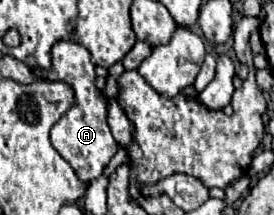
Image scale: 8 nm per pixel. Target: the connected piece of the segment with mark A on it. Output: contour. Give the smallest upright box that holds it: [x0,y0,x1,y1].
[37,42,119,184]

